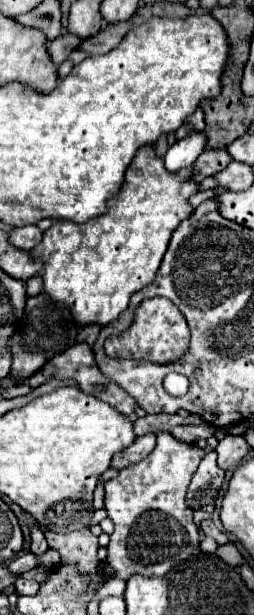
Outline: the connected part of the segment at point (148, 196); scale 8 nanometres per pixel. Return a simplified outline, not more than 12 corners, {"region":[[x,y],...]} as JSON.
{"region":[[141,147],[109,213],[53,221],[43,293],[105,327],[193,213],[191,167]]}

